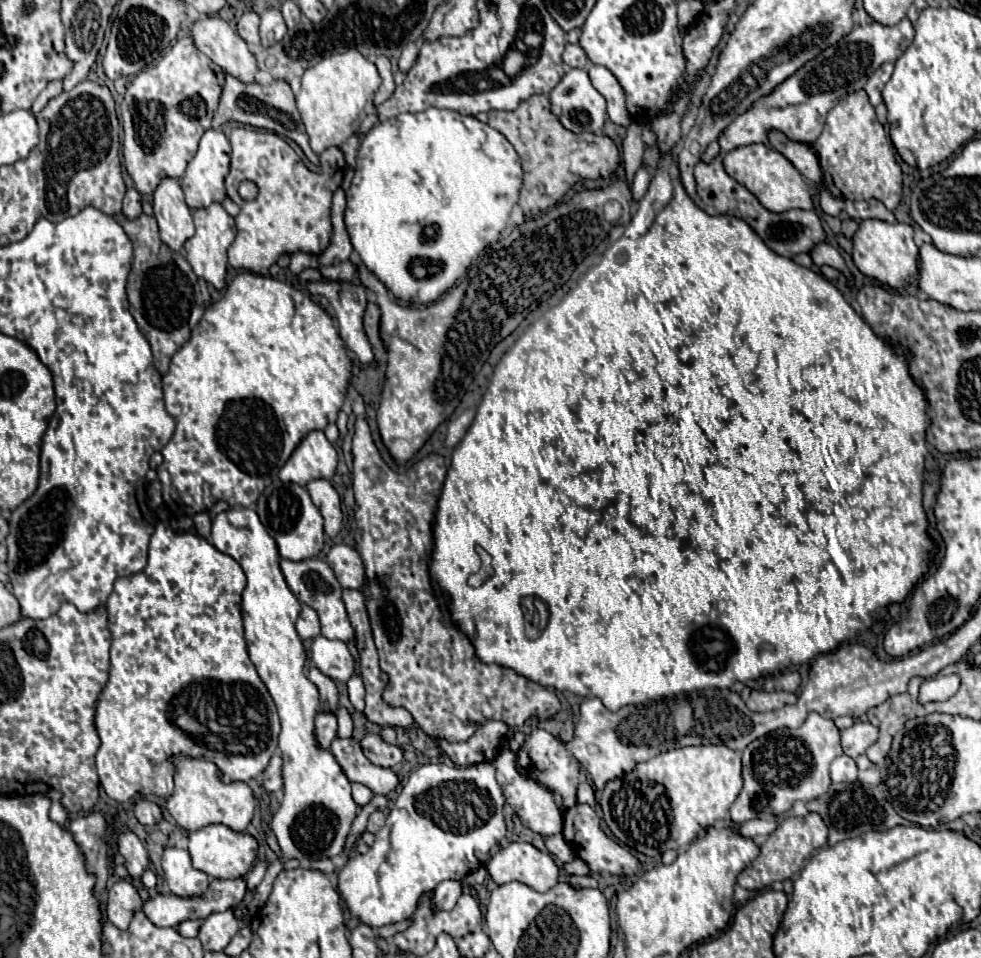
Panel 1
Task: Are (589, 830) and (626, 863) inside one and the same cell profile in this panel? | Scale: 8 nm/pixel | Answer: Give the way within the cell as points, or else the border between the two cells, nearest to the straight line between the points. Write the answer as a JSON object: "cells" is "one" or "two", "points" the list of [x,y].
{"cells":"one","points":[[606,848]]}

